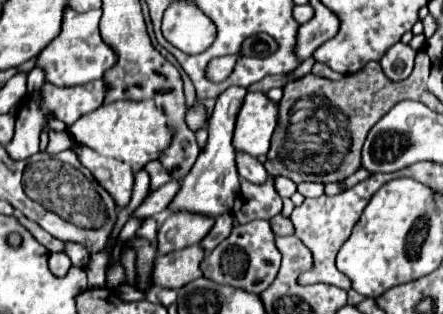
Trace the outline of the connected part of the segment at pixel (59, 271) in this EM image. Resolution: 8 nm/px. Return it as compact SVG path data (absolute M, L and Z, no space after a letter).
M65 253L50 254L50 270L56 277L63 277L72 267L70 258Z

